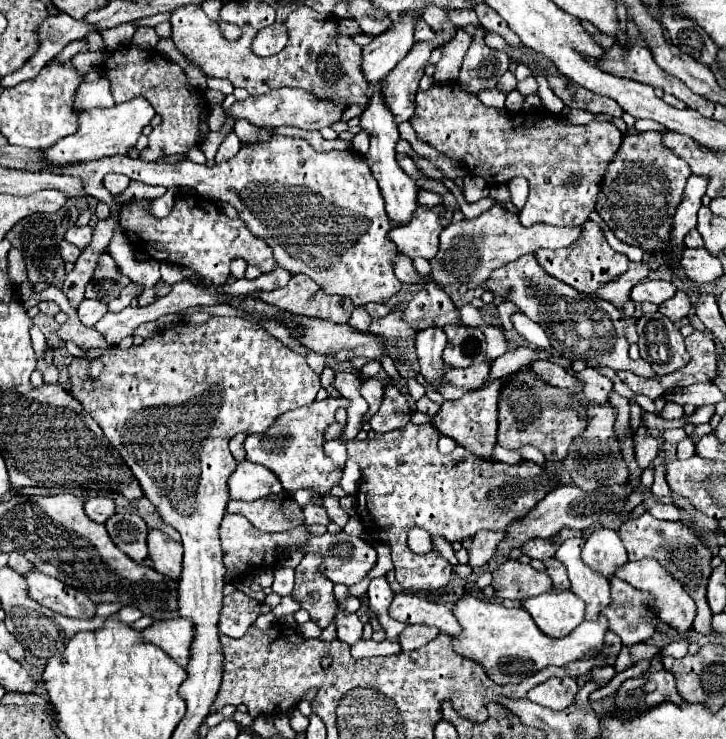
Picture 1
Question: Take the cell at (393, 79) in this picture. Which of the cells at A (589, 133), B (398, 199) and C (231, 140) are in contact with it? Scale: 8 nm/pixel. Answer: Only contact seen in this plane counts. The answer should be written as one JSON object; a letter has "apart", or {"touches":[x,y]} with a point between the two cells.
{"A":{"touches":[414,104]},"B":{"touches":[386,104]},"C":"apart"}

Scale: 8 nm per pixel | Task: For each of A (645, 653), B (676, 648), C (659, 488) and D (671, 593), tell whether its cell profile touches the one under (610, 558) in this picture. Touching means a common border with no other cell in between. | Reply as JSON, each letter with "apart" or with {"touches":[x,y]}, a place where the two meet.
{"A":"apart","B":"apart","C":"apart","D":{"touches":[619,567]}}

